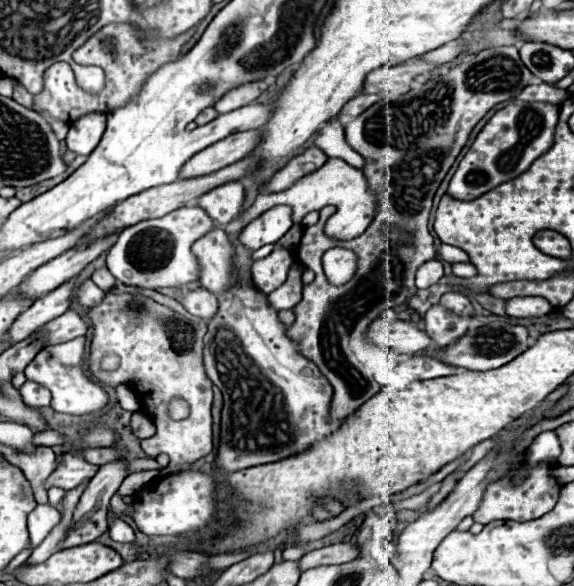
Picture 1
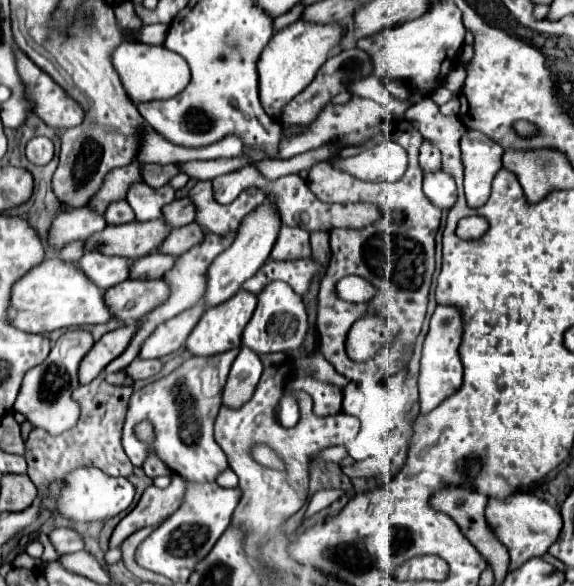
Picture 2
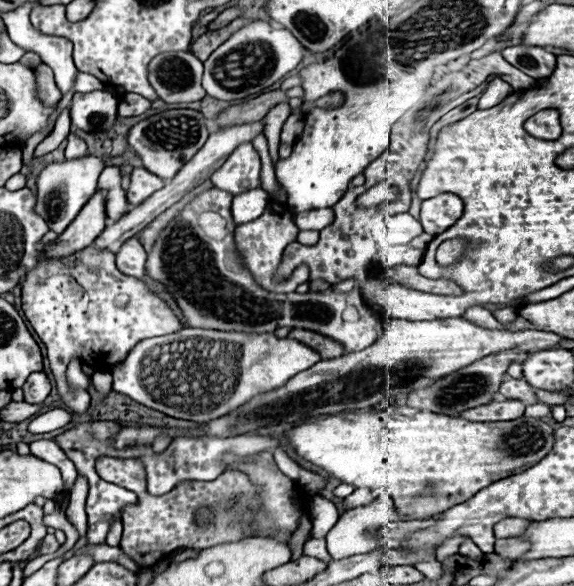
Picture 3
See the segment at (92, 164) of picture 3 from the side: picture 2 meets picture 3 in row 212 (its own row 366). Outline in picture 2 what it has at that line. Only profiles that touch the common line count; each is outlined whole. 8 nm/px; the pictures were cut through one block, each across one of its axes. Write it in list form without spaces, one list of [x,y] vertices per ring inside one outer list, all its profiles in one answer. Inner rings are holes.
[[[66,330],[54,342],[48,358],[24,376],[24,384],[16,398],[14,410],[22,412],[34,426],[44,428],[50,434],[62,434],[64,430],[72,428],[80,414],[80,408],[76,406],[76,402],[72,402],[72,390],[78,388],[78,364],[92,346],[94,338],[88,330]]]

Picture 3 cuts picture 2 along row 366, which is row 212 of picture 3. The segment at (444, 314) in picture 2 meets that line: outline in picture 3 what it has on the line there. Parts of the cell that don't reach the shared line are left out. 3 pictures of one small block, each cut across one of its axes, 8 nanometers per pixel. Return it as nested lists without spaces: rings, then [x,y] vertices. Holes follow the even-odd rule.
[[[438,194],[434,198],[428,198],[422,202],[420,222],[424,226],[424,232],[436,236],[450,228],[460,216],[462,216],[462,200],[456,194]]]

